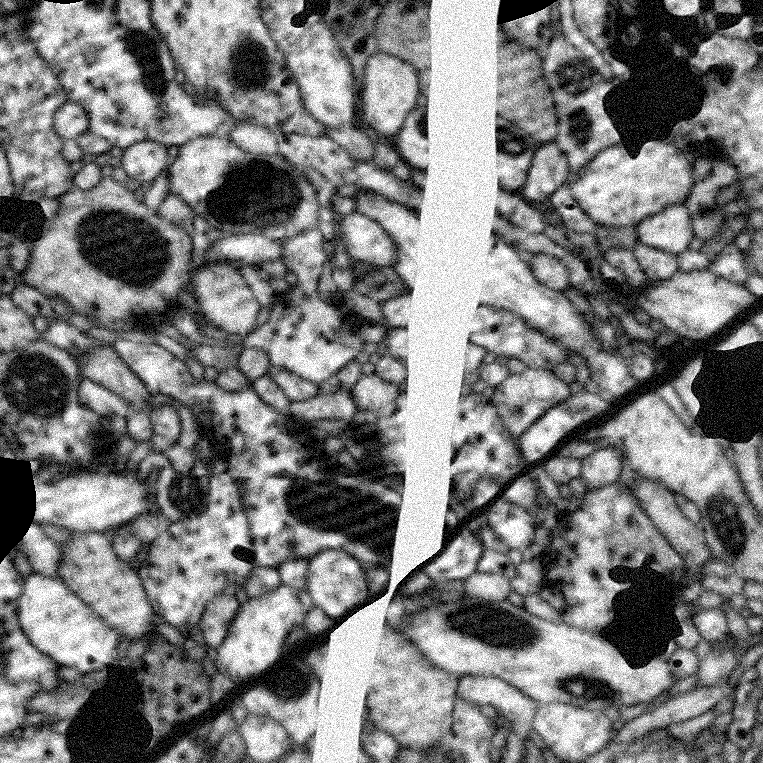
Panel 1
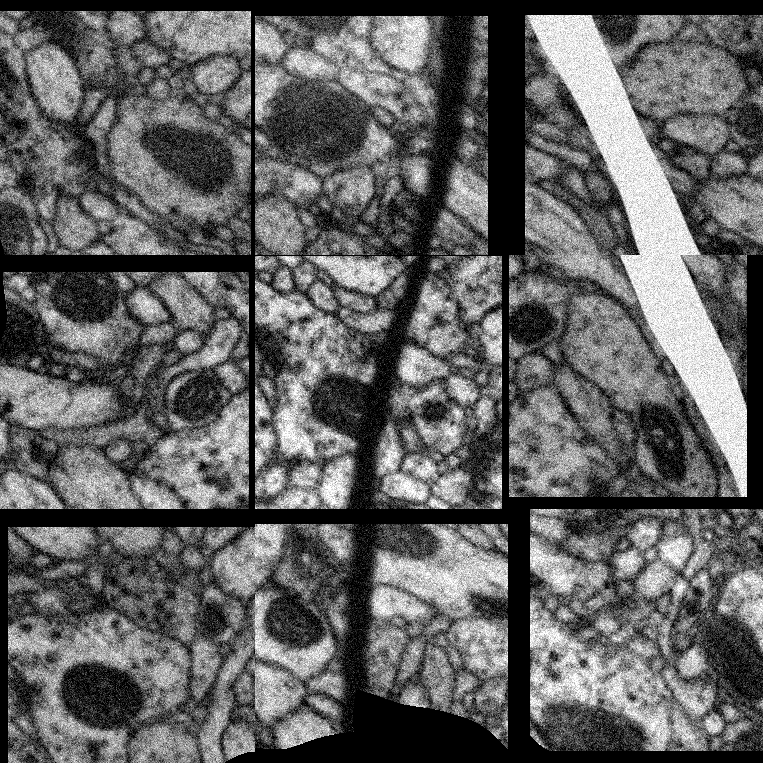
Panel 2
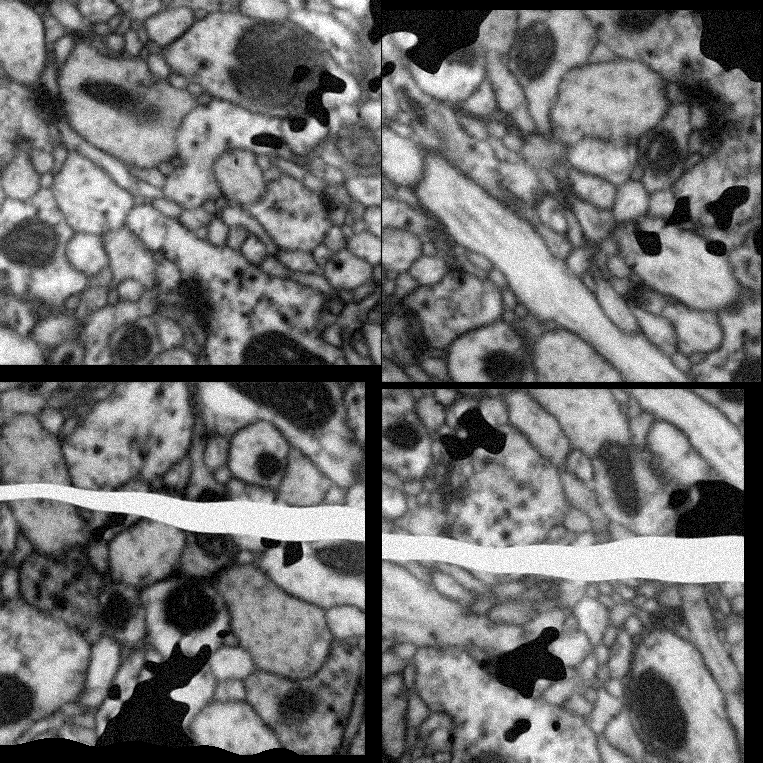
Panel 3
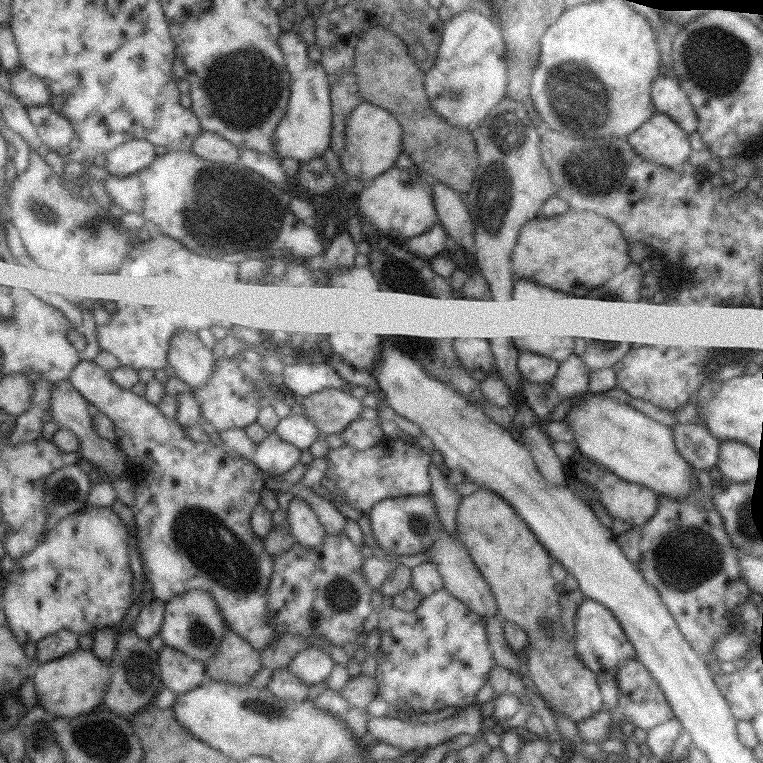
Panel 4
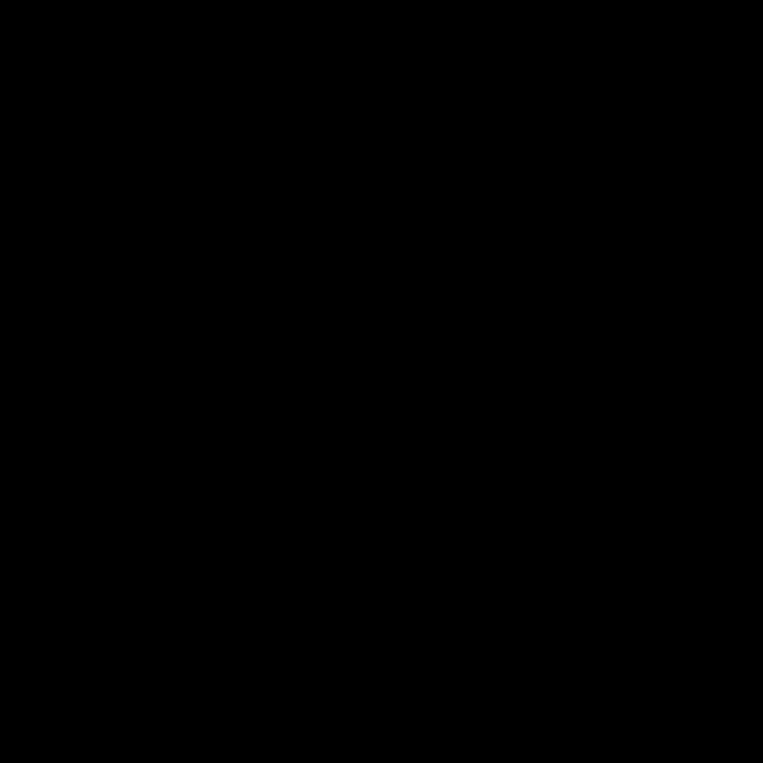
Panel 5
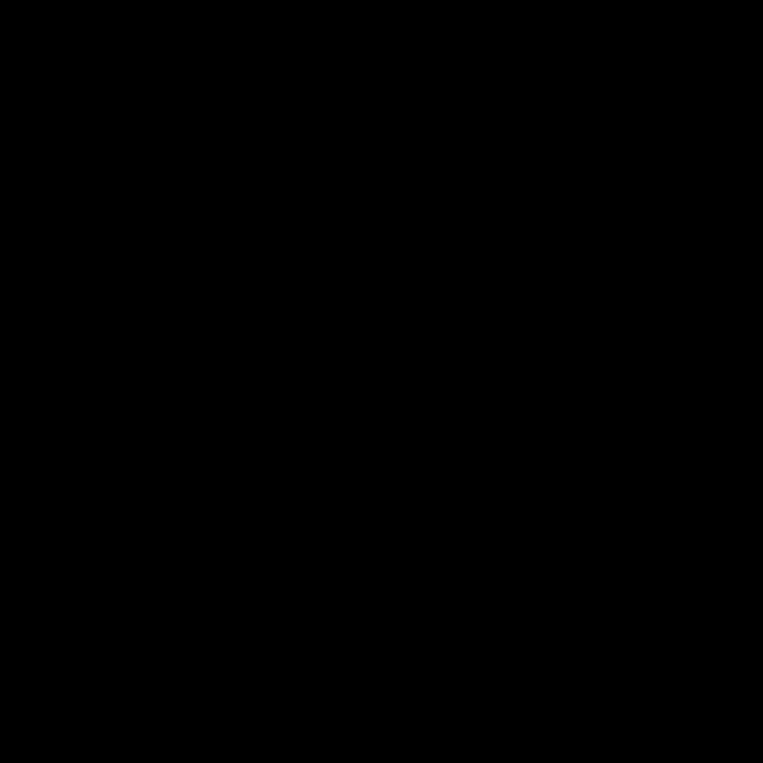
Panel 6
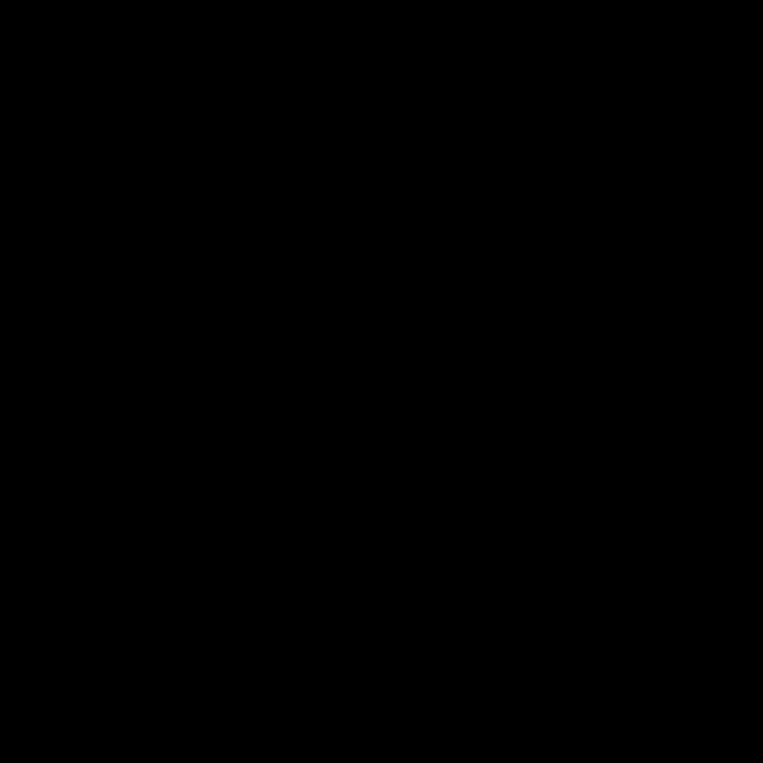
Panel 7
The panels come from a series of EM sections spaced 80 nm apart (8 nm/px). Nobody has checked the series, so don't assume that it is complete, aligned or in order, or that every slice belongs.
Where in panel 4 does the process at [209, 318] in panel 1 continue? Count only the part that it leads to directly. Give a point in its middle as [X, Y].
[192, 363]

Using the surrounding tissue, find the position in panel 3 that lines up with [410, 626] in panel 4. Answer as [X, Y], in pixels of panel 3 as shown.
[476, 466]

